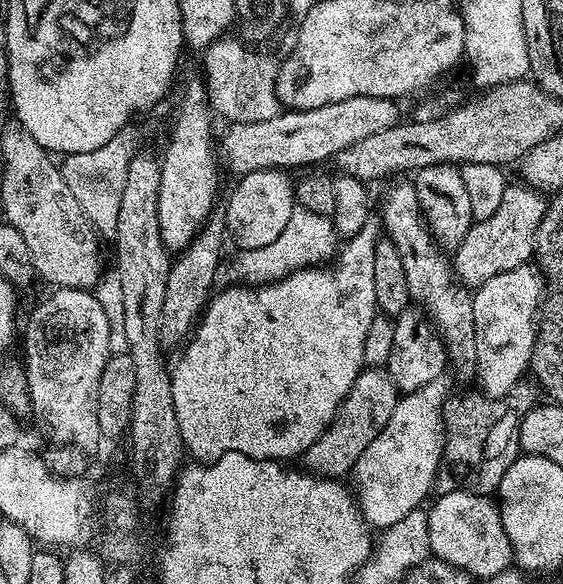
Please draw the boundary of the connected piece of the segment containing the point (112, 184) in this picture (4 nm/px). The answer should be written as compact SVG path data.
M155 117L151 121L132 121L122 126L101 148L90 150L89 153L79 153L64 156L60 171L77 197L78 204L87 215L96 234L102 240L111 241L117 233L117 216L120 212L121 196L124 193L125 179L128 176L129 163L136 154L144 150L151 135L166 130L167 121Z

